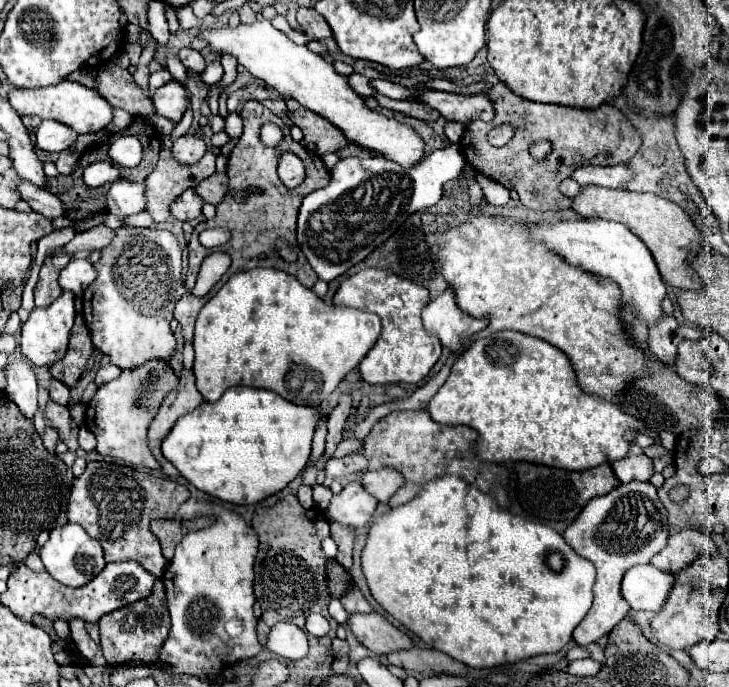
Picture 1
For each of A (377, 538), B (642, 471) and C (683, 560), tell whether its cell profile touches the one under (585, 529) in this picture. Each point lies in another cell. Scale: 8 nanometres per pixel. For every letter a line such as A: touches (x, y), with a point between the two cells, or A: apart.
A: touches (593, 583)
B: touches (634, 480)
C: touches (662, 548)

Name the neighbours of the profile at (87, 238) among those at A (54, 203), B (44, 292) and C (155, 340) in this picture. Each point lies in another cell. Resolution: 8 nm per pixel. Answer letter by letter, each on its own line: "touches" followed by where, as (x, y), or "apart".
A: apart
B: touches (67, 252)
C: touches (110, 242)

